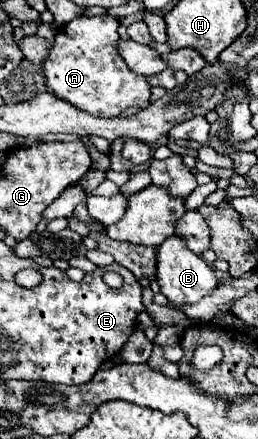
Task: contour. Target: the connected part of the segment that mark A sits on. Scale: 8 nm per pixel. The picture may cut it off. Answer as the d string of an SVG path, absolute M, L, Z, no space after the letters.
M81 16L65 24L55 36L49 58L43 62L47 88L79 110L99 118L115 118L131 106L149 106L151 86L143 74L129 70L123 62L117 50L117 28L119 20L111 16Z

